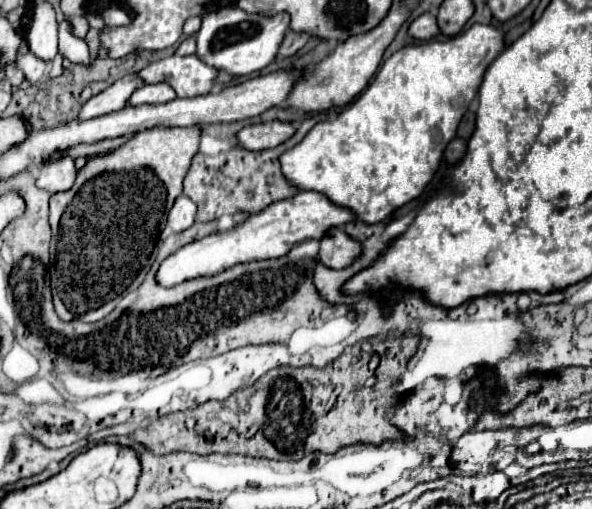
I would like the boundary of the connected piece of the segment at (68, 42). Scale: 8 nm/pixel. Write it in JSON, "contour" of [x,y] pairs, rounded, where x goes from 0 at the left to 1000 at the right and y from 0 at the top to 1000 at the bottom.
{"contour":[[[103,41],[100,49],[100,104],[113,112],[120,124],[133,124],[144,132],[154,132],[154,108],[147,96],[147,84],[120,65],[120,49],[113,41]]]}

